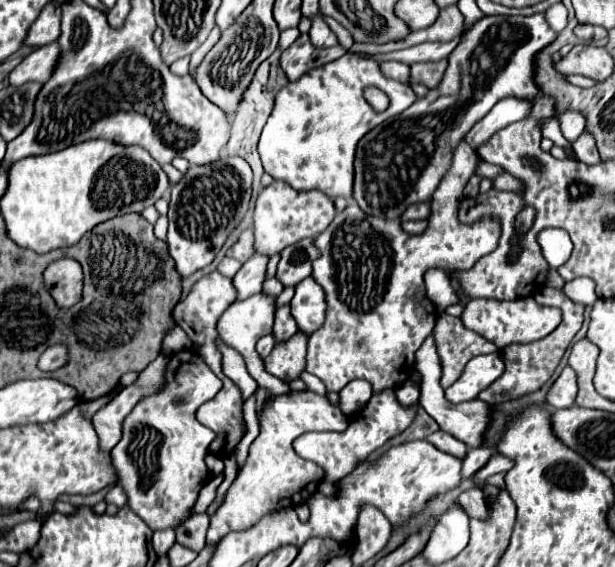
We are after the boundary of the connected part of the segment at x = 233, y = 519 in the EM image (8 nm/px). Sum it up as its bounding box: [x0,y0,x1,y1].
[207,390,349,546]

